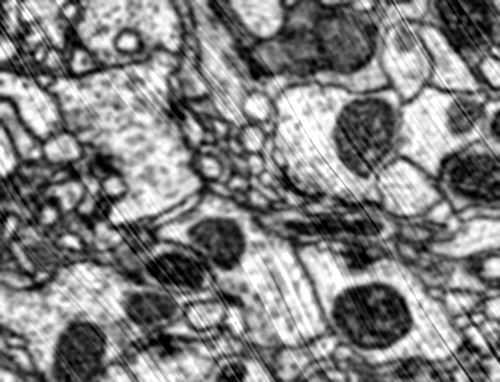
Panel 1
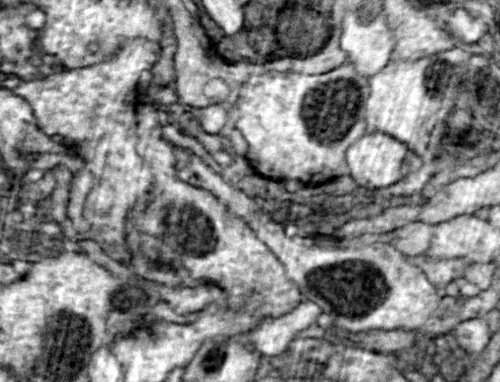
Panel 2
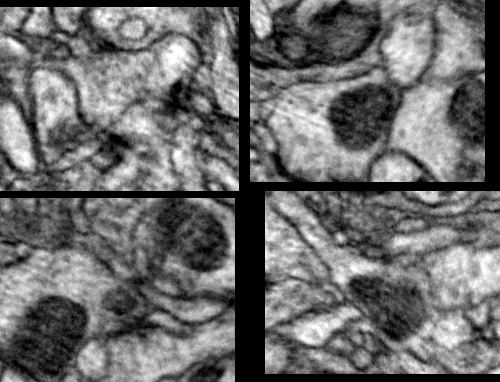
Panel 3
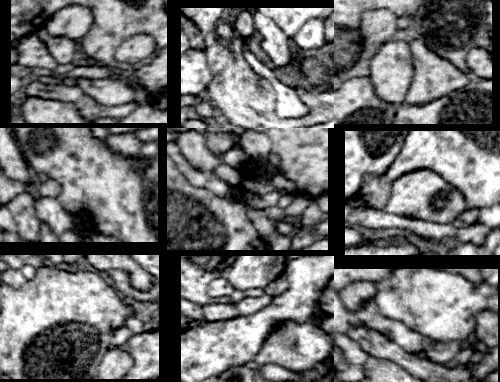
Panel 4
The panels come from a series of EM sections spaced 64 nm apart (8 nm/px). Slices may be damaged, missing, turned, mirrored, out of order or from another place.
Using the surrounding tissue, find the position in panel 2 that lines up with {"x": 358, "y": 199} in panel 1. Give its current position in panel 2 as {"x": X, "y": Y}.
{"x": 325, "y": 177}

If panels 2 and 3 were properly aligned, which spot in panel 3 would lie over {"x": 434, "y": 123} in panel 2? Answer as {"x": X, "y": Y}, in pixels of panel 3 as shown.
{"x": 452, "y": 151}

